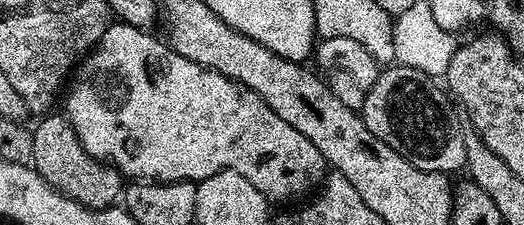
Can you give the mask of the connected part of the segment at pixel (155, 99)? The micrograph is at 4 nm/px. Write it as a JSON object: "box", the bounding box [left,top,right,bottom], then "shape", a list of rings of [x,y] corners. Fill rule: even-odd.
{"box":[63,22,327,202],"shape":[[[124,22],[110,23],[92,52],[80,61],[75,79],[64,93],[63,112],[87,154],[116,168],[122,177],[133,182],[200,182],[226,168],[243,174],[270,202],[308,197],[324,181],[327,165],[323,154],[315,150],[313,143],[299,134],[295,126],[283,122],[259,94],[215,70],[183,58],[164,39],[156,40],[153,34]],[[112,84],[113,108],[109,108]]]}

